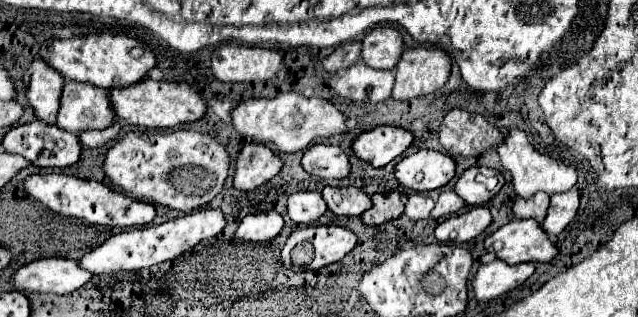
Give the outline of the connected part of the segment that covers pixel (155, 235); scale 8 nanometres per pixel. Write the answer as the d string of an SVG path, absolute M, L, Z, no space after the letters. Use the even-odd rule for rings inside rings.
M195 210L191 214L185 214L181 218L163 222L159 226L145 226L145 228L135 228L127 230L121 234L111 236L107 242L103 242L99 248L87 252L81 258L81 268L93 272L93 274L109 274L117 270L141 270L141 268L151 268L155 264L175 260L183 252L191 250L205 238L217 236L225 228L225 218L221 210Z

